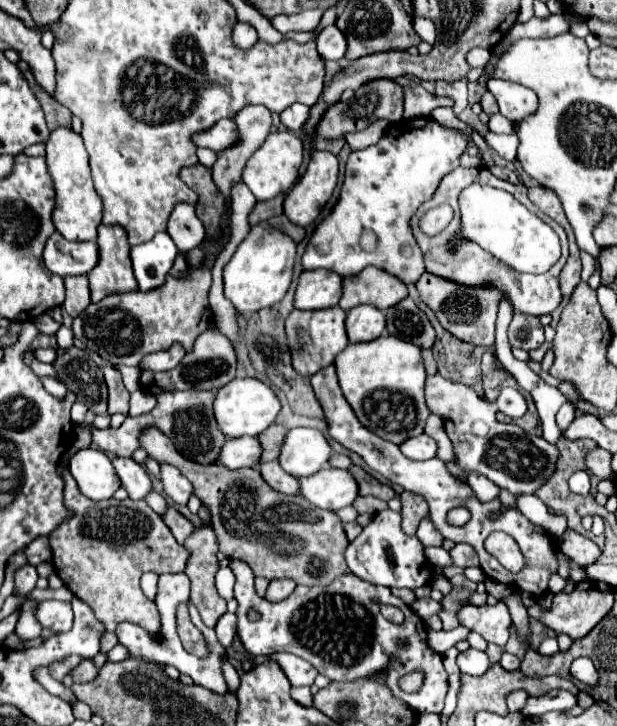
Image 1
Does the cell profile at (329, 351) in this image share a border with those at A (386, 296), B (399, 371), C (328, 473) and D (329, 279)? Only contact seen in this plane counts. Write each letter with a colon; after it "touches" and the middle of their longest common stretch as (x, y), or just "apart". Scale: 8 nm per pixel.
A: touches (342, 309)
B: touches (339, 352)
C: apart
D: touches (315, 309)

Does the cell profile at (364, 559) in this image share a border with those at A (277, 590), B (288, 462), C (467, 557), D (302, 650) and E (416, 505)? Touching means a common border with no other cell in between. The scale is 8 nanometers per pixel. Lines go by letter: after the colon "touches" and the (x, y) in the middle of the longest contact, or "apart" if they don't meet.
A: apart
B: apart
C: apart
D: touches (369, 581)
E: touches (402, 529)

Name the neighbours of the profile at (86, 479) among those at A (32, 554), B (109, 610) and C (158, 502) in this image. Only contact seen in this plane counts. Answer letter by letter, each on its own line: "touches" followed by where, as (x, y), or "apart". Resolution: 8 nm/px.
A: apart
B: touches (77, 482)
C: apart

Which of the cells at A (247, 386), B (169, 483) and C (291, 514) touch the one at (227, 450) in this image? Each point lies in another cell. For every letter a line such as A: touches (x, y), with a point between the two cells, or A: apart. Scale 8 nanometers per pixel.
A: touches (243, 436)
B: apart
C: touches (237, 468)

